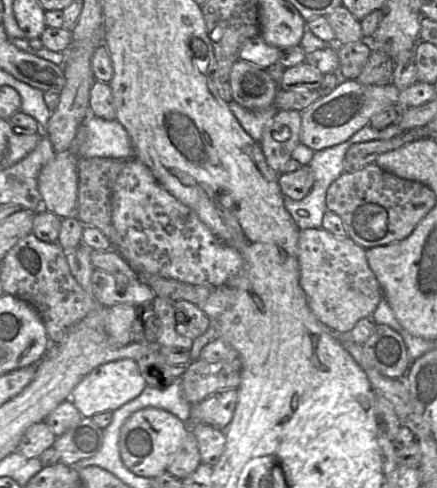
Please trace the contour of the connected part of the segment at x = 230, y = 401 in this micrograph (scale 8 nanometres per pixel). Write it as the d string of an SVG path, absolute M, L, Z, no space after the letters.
M228 389L207 397L205 400L197 405L192 405L194 407L191 409L189 429L192 425L192 420L194 420L195 422L203 422L224 431L233 418L237 401L237 389Z

